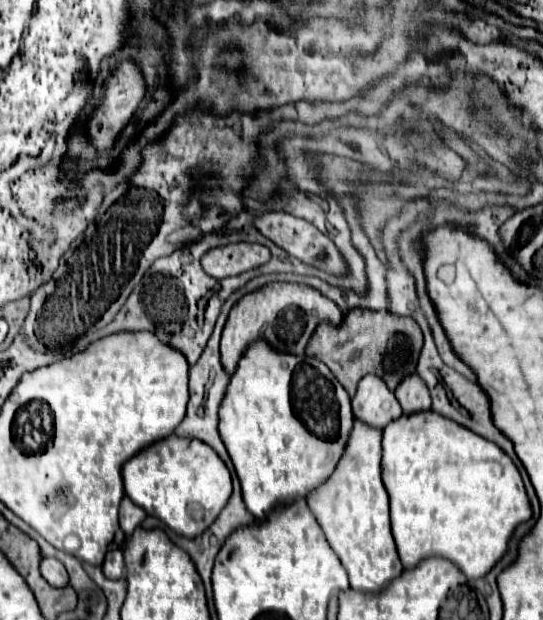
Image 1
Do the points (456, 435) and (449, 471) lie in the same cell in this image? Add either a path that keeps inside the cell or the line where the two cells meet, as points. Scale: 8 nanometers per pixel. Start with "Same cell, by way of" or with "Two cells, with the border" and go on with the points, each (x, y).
Same cell, by way of (444, 452)

